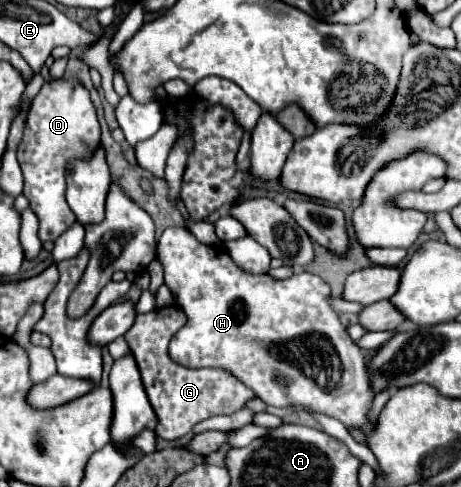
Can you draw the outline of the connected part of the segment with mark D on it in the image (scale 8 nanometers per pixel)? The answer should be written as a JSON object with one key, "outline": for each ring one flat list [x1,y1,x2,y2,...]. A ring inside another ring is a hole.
{"outline":[[60,79,44,83,34,97,22,143,18,147,18,163,24,173,22,195,30,201,30,209,40,221,38,237,42,243,56,241,76,221,64,193,66,193,66,165,72,161,86,161,100,145,100,125,88,91,78,79]]}

